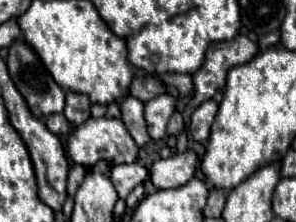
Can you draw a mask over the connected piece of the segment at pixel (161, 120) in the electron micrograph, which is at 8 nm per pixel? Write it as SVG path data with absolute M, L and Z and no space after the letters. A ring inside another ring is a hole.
M160 93L158 97L146 103L144 115L148 123L148 133L152 139L162 139L166 135L166 125L174 109L176 109L176 99L168 93Z

